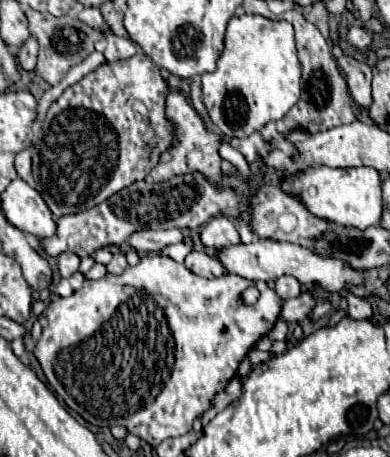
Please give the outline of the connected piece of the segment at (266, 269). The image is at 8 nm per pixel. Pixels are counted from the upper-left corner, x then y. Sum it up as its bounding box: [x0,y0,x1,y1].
[218,239,364,293]

